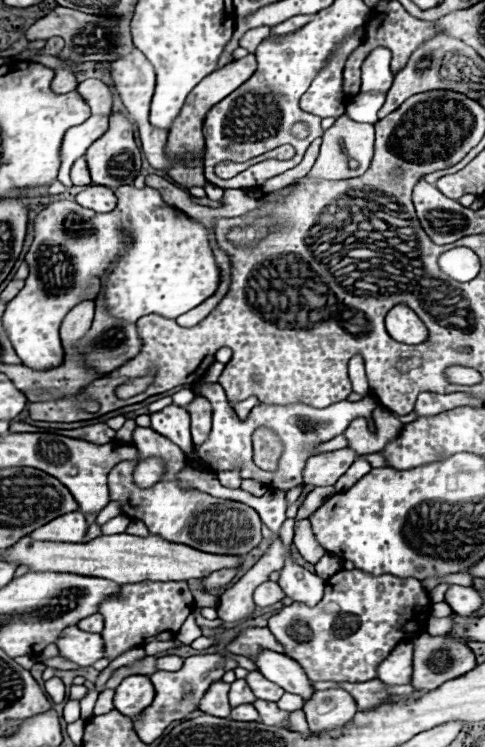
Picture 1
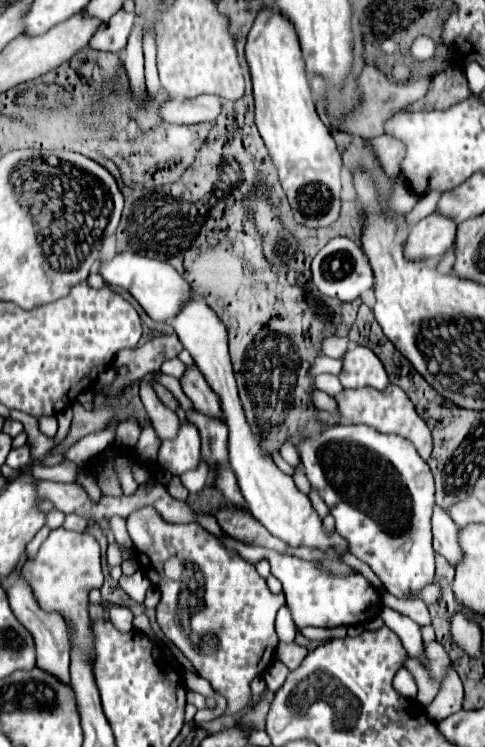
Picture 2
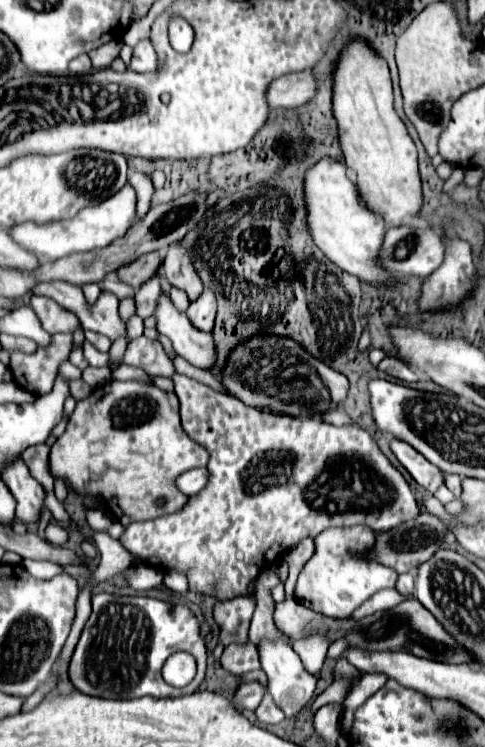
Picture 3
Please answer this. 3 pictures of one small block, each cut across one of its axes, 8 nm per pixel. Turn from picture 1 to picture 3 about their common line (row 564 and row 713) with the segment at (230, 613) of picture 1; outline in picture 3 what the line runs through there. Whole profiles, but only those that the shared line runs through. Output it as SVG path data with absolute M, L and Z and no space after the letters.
M264 694L260 706L254 710L258 722L262 724L278 724L284 720L284 712L274 704L274 700L270 700L270 694Z

